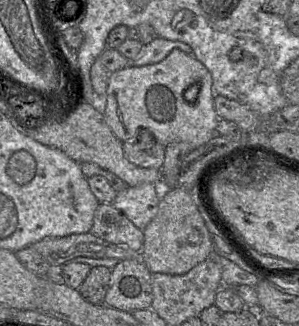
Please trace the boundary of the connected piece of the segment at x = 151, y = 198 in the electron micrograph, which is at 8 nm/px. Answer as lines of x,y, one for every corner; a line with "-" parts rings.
141,184
118,192
112,205
137,228
144,230
158,212
162,188
159,184

